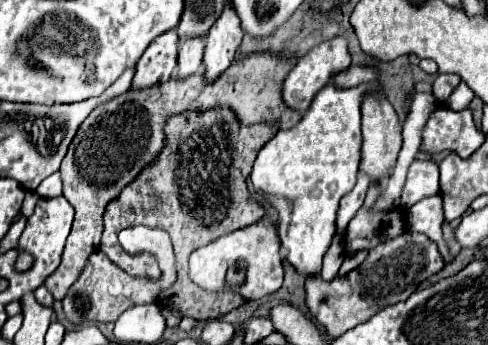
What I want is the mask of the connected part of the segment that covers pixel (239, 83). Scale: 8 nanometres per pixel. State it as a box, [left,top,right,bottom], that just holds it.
[44,54,302,300]

